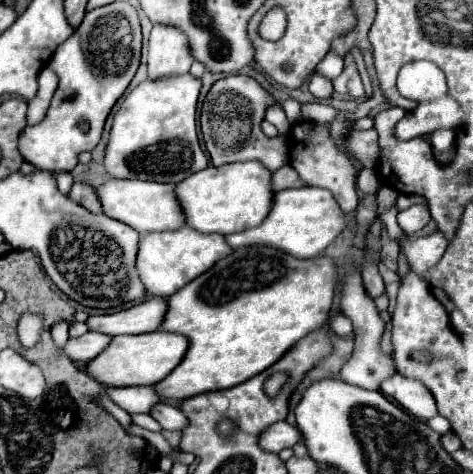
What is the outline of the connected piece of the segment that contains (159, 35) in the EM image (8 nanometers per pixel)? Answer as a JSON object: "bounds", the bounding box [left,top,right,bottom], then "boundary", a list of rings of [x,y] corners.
{"bounds":[148,26,192,80],"boundary":[[[154,26],[148,44],[148,78],[158,80],[164,76],[182,76],[192,66],[188,42],[178,28]]]}

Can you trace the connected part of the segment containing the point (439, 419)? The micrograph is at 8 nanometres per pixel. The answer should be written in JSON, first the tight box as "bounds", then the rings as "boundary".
{"bounds":[428,416,452,434],"boundary":[[[434,416],[432,420],[428,420],[428,424],[438,432],[438,434],[444,434],[444,432],[448,432],[448,430],[452,430],[452,424],[450,424],[450,420],[448,418],[444,418],[444,416]]]}

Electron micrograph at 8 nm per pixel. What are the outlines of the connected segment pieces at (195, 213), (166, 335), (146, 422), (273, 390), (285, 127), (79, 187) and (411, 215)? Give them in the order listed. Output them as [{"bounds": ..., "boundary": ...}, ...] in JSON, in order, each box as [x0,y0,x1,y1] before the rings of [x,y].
[{"bounds":[176,162,272,236],"boundary":[[[260,162],[224,164],[220,168],[208,166],[194,176],[176,184],[176,198],[180,202],[186,224],[202,234],[220,232],[224,236],[258,226],[270,212],[272,188],[270,172]]]},{"bounds":[86,330,188,388],"boundary":[[[156,330],[152,334],[138,336],[116,336],[94,360],[86,362],[86,372],[104,388],[118,386],[154,386],[166,378],[182,360],[188,348],[188,340],[180,334]]]},{"bounds":[130,414,162,432],"boundary":[[[130,414],[130,416],[132,416],[132,422],[134,424],[142,426],[146,430],[152,430],[152,432],[162,432],[160,424],[156,424],[156,420],[152,416],[148,416],[148,414]]]},{"bounds":[264,372,288,396],"boundary":[[[276,372],[276,374],[272,374],[272,376],[264,382],[264,392],[266,392],[268,396],[276,396],[276,394],[284,388],[286,382],[288,382],[286,372]]]},{"bounds":[266,102,290,134],"boundary":[[[278,102],[272,104],[272,106],[266,110],[266,120],[272,122],[272,124],[278,128],[280,134],[286,134],[286,132],[290,130],[290,122],[286,120],[286,114],[284,114],[284,110],[282,110],[282,106],[280,106]]]},{"bounds":[68,184,102,214],"boundary":[[[74,184],[70,194],[68,194],[70,200],[74,200],[76,204],[84,206],[88,212],[92,214],[100,214],[102,208],[100,208],[100,202],[96,200],[96,194],[94,194],[94,188],[88,186],[88,184]]]},{"bounds":[398,204,430,234],"boundary":[[[414,204],[398,212],[398,224],[406,234],[420,232],[426,226],[426,222],[430,222],[430,210],[426,204]]]}]

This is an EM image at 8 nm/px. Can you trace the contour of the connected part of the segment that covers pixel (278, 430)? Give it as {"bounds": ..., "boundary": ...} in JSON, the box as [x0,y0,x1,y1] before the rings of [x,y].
{"bounds":[260,422,300,454],"boundary":[[[276,422],[260,434],[260,448],[276,454],[284,448],[292,448],[298,440],[300,440],[298,428],[290,426],[288,422]]]}

